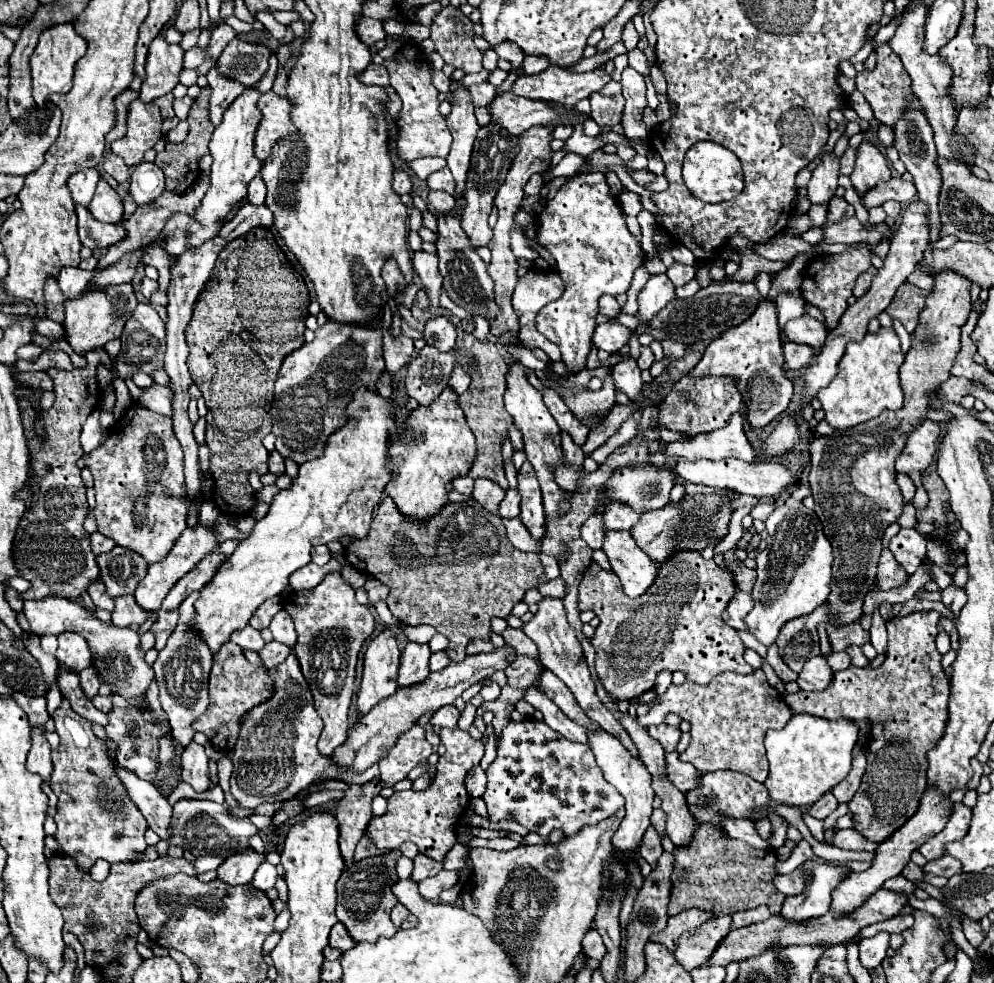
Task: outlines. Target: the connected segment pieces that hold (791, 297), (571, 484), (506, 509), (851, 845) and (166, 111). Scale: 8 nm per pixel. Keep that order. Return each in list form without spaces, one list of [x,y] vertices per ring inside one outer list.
[[[800,292],[796,294],[782,294],[778,300],[776,300],[776,308],[778,308],[778,322],[780,322],[780,328],[784,328],[784,324],[792,318],[798,318],[804,314],[804,298],[800,296]]]
[[[562,434],[562,452],[564,458],[556,468],[554,480],[560,486],[560,490],[564,490],[566,494],[574,494],[578,490],[578,474],[586,456],[582,448],[576,446],[568,434]]]
[[[508,490],[506,492],[506,498],[500,504],[498,516],[502,516],[502,518],[516,518],[518,512],[520,512],[520,496],[518,496],[518,490]]]
[[[854,828],[838,830],[838,832],[834,834],[832,846],[842,848],[842,850],[866,850],[866,852],[874,852],[874,850],[876,850],[876,844],[874,844],[874,842],[868,842],[868,840],[866,840],[864,836],[860,836]]]
[[[166,94],[166,96],[160,96],[156,98],[154,102],[160,106],[160,112],[162,112],[162,118],[174,118],[174,110],[172,110],[172,100],[174,96],[172,94]]]

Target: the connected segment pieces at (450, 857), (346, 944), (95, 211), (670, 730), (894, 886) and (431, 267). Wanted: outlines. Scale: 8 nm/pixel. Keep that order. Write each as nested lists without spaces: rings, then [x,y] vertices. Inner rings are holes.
[[[457,842],[452,850],[444,858],[444,868],[446,870],[464,870],[464,864],[468,859],[469,851]]]
[[[340,922],[334,924],[334,928],[330,932],[330,946],[338,948],[340,952],[346,952],[346,950],[350,950],[354,946],[354,940],[346,934],[344,924],[340,924]]]
[[[100,178],[96,194],[94,194],[88,210],[92,212],[92,216],[96,220],[100,220],[100,222],[114,222],[114,224],[122,222],[122,214],[124,214],[120,196],[116,194],[116,190],[104,178]]]
[[[660,724],[660,726],[650,726],[648,728],[650,736],[654,736],[654,740],[658,740],[664,748],[664,752],[672,752],[680,740],[680,728],[668,726],[668,724]]]
[[[904,876],[890,878],[890,880],[884,884],[884,888],[886,888],[886,890],[894,890],[894,892],[914,892],[914,890],[916,890],[916,886],[914,886],[910,880],[906,880]]]
[[[424,250],[412,254],[412,264],[418,274],[418,280],[422,288],[426,290],[430,298],[430,310],[438,308],[438,298],[440,298],[440,288],[442,288],[442,274],[438,272],[438,256],[428,254]]]

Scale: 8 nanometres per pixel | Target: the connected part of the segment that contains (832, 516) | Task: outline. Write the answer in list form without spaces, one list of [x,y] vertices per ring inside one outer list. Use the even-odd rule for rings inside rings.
[[[942,272],[942,276],[934,276],[934,288],[926,298],[926,308],[920,312],[920,322],[912,338],[912,348],[908,350],[906,360],[900,368],[900,386],[904,392],[904,406],[900,410],[884,412],[878,418],[872,418],[864,424],[858,424],[846,430],[836,430],[832,436],[818,438],[810,444],[810,478],[808,480],[812,488],[812,498],[816,502],[814,512],[824,526],[826,538],[830,540],[832,554],[834,554],[832,582],[830,582],[832,592],[828,596],[828,606],[830,606],[830,614],[836,618],[832,622],[832,626],[836,628],[856,622],[862,616],[864,596],[876,578],[876,564],[882,550],[882,534],[902,514],[904,498],[896,484],[894,460],[904,450],[908,436],[926,420],[926,412],[928,412],[926,394],[950,378],[954,356],[960,350],[960,328],[964,326],[964,322],[968,320],[968,314],[972,312],[970,286],[972,282],[964,280],[964,276],[958,276],[958,272]],[[926,336],[936,338],[936,342],[926,342],[924,340]]]

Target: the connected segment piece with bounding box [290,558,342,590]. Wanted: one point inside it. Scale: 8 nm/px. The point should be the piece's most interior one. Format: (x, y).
(311, 575)

